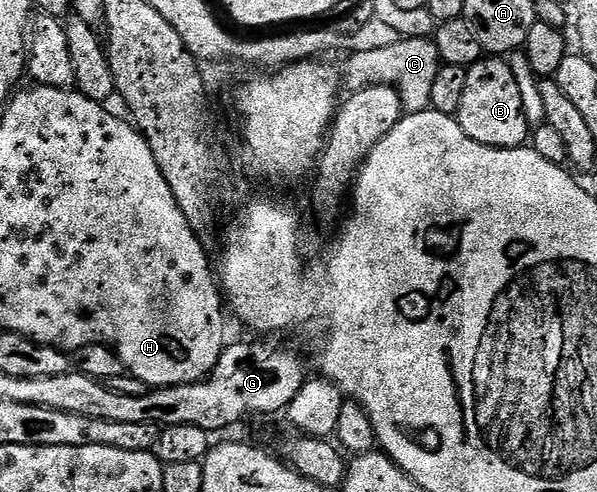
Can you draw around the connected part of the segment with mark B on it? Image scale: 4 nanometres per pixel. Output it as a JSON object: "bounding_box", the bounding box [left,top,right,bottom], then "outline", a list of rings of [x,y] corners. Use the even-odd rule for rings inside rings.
{"bounding_box":[459,60,531,150],"outline":[[[482,60],[472,67],[459,121],[471,140],[493,150],[520,150],[530,141],[531,127],[523,108],[523,96],[519,96],[519,84],[508,61]]]}

